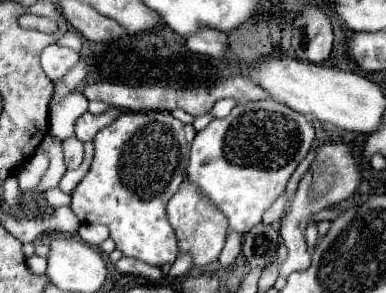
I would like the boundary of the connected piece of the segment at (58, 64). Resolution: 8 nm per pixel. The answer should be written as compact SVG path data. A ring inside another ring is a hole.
M50 45L42 53L42 69L50 81L60 83L66 71L70 71L78 63L79 54L60 45Z

